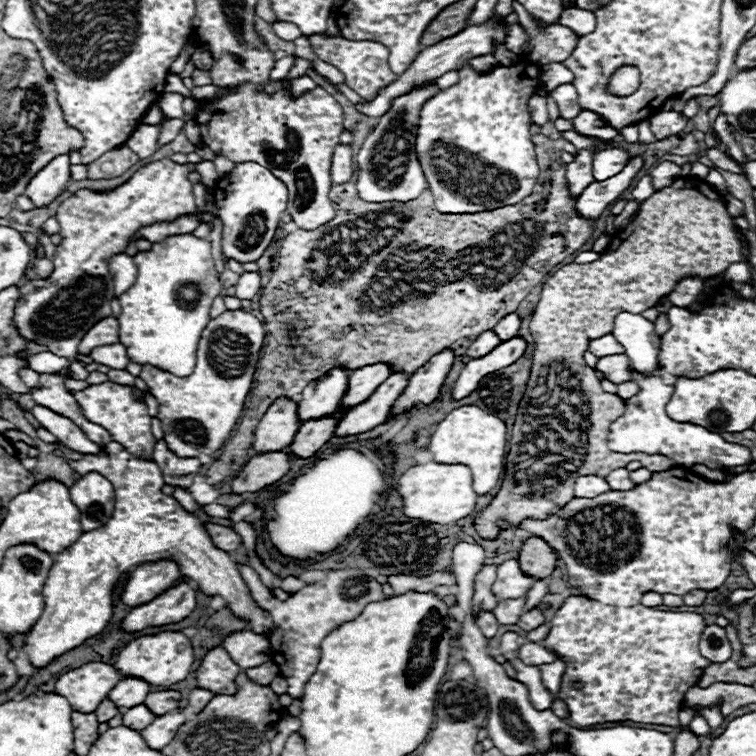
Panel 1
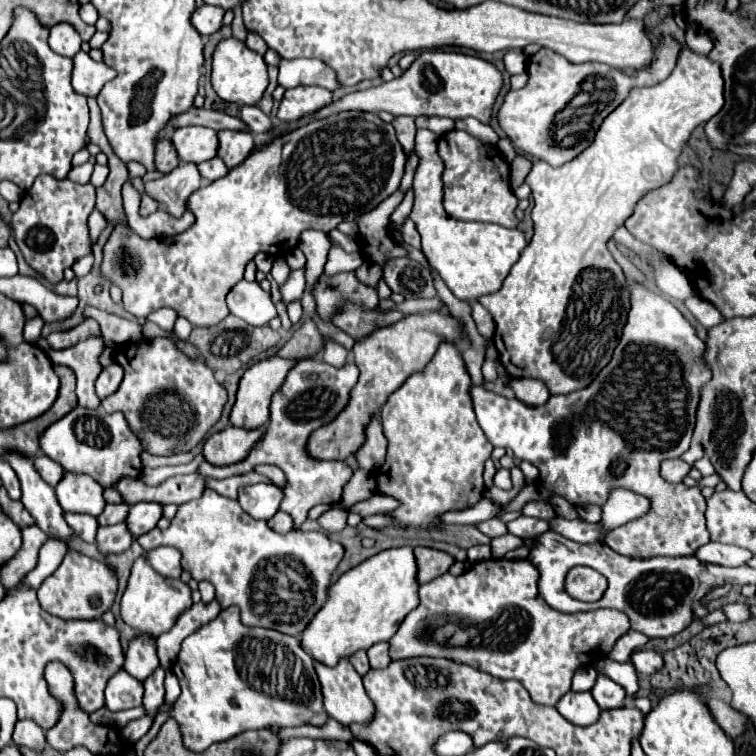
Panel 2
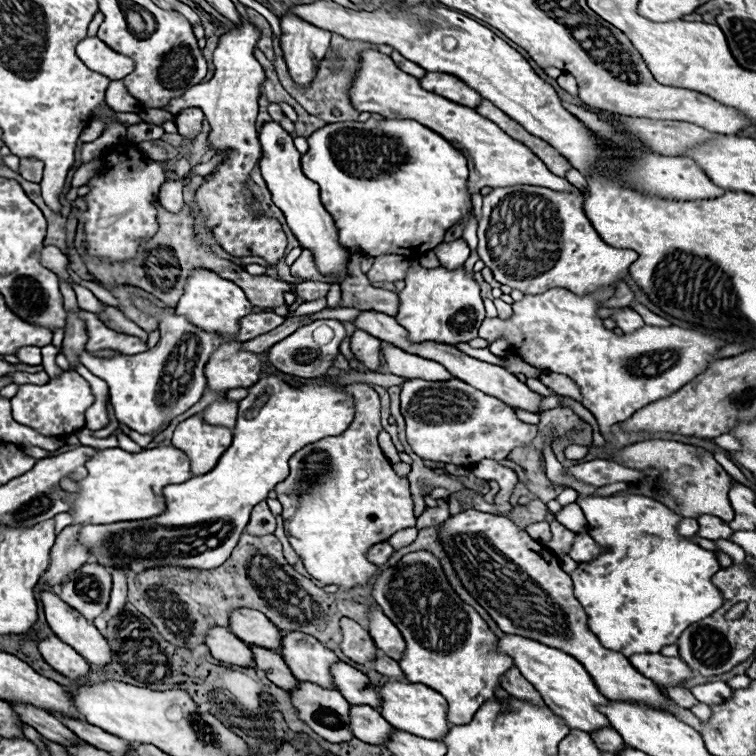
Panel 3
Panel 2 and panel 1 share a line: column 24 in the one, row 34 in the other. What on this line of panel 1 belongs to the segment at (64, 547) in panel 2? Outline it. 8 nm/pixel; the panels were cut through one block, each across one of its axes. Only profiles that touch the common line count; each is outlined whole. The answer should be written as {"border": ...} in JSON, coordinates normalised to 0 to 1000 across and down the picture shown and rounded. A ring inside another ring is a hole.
{"border":[[[746,11],[738,32],[751,34],[765,48],[772,48],[788,37],[788,21],[778,13],[767,13],[767,11]]]}

